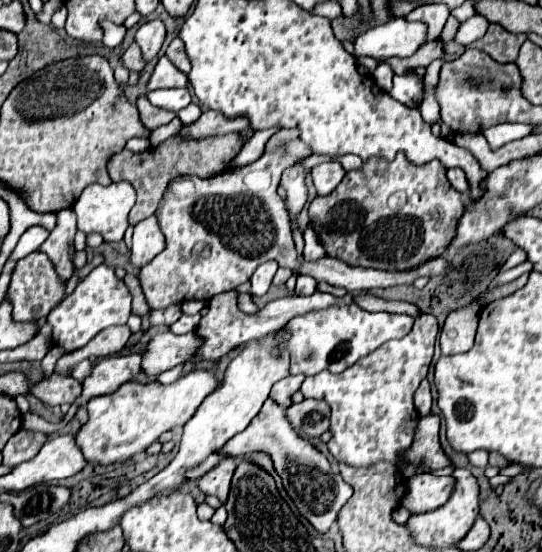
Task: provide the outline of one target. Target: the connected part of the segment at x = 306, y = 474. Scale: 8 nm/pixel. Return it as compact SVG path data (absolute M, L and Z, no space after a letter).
M266 399L264 407L260 409L260 415L256 415L256 419L252 419L252 423L242 433L234 435L220 449L220 453L228 455L228 457L250 455L254 451L270 453L274 467L276 467L278 475L282 477L286 491L292 497L292 501L296 503L298 511L312 523L312 527L318 533L326 533L336 523L340 509L352 497L352 487L340 475L332 475L328 459L318 449L314 449L306 439L296 435L296 431L290 427L290 423L284 415L284 407L272 399Z

